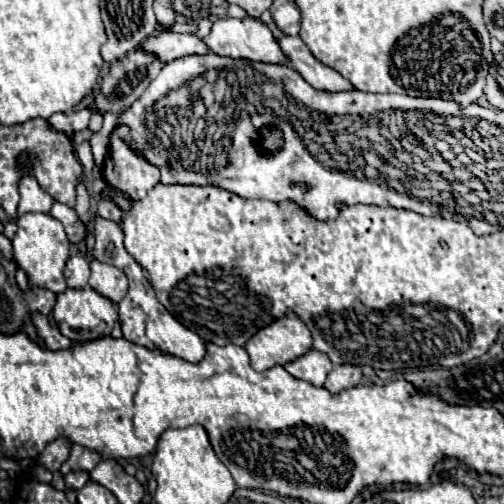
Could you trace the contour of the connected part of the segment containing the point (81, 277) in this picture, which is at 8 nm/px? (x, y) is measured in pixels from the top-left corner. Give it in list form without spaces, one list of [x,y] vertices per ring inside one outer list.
[[[70,256],[66,262],[66,270],[64,270],[64,278],[66,278],[68,288],[86,288],[88,276],[90,276],[88,258]]]

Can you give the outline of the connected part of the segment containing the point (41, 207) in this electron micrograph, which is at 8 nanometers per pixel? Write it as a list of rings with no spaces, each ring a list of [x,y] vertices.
[[[26,174],[22,178],[22,198],[16,210],[18,216],[26,212],[48,212],[52,204],[54,204],[54,198],[46,194],[30,174]]]

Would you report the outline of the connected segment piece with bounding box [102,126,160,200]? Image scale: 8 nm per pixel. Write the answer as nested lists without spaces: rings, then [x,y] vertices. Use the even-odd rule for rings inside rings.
[[[120,126],[110,136],[110,154],[104,160],[104,180],[112,188],[122,190],[130,200],[140,200],[160,182],[156,166],[148,164],[124,142],[126,126]]]

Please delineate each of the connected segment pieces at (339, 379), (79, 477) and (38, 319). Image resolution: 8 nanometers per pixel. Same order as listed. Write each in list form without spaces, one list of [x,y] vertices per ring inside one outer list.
[[[340,364],[340,366],[336,366],[336,368],[328,374],[324,386],[326,386],[332,394],[336,394],[336,392],[340,392],[340,390],[344,390],[344,388],[350,388],[350,386],[356,386],[356,384],[360,384],[360,382],[362,382],[362,368],[352,366],[352,364]]]
[[[70,472],[64,476],[64,482],[66,482],[66,490],[80,490],[88,482],[88,474],[86,472]]]
[[[38,312],[38,316],[30,316],[30,320],[34,320],[34,328],[38,328],[38,336],[44,340],[44,344],[50,350],[64,350],[64,348],[70,348],[72,346],[72,342],[66,336],[62,336],[58,332],[58,328],[52,326],[48,322],[48,318],[42,316],[40,312]]]

